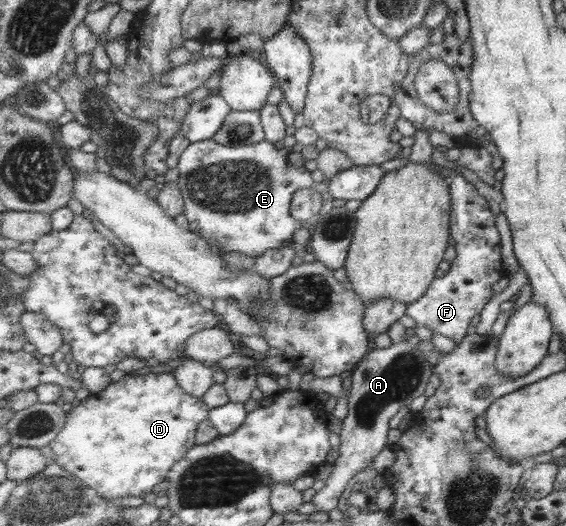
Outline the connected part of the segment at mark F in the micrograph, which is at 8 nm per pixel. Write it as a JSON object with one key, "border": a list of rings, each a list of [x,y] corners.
{"border":[[[452,175],[448,184],[451,197],[449,237],[455,241],[456,257],[449,264],[448,271],[444,272],[442,277],[435,277],[415,302],[406,304],[405,314],[411,317],[416,325],[422,325],[432,332],[440,333],[455,344],[466,337],[466,327],[470,325],[470,319],[476,313],[480,313],[484,304],[493,295],[492,286],[506,273],[501,261],[500,236],[498,236],[498,231],[494,226],[495,213],[491,212],[488,202],[463,176]]]}

